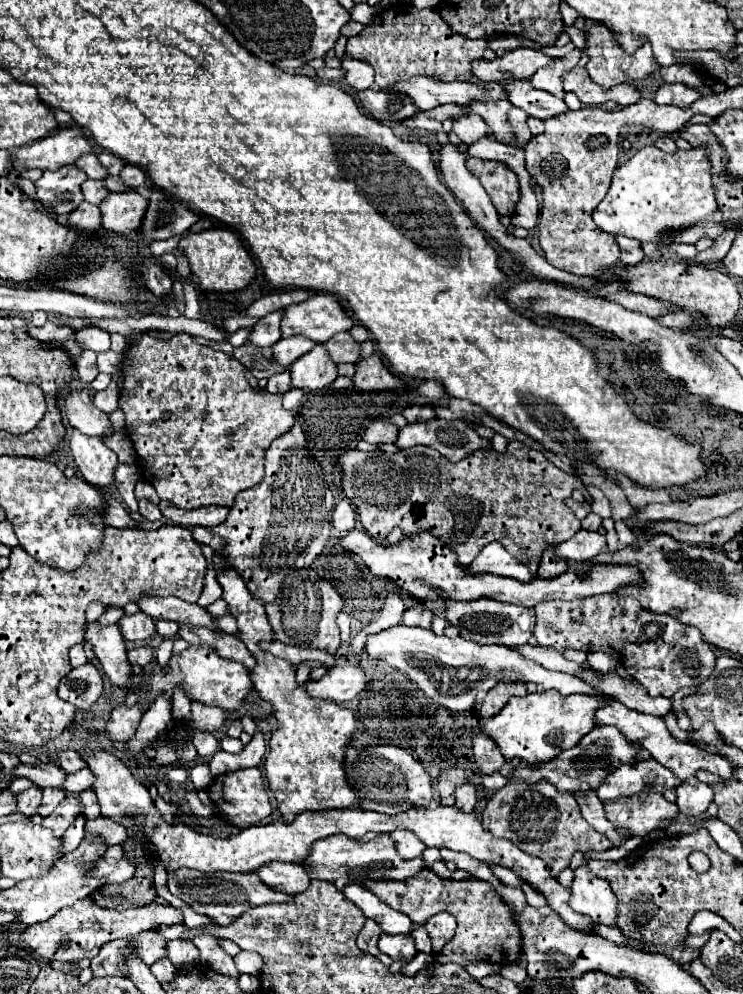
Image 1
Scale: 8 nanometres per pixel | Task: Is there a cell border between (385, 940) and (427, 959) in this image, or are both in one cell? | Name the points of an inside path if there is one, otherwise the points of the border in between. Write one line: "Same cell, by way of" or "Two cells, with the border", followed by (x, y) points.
Two cells, with the border (408, 962), (412, 961), (419, 951)

